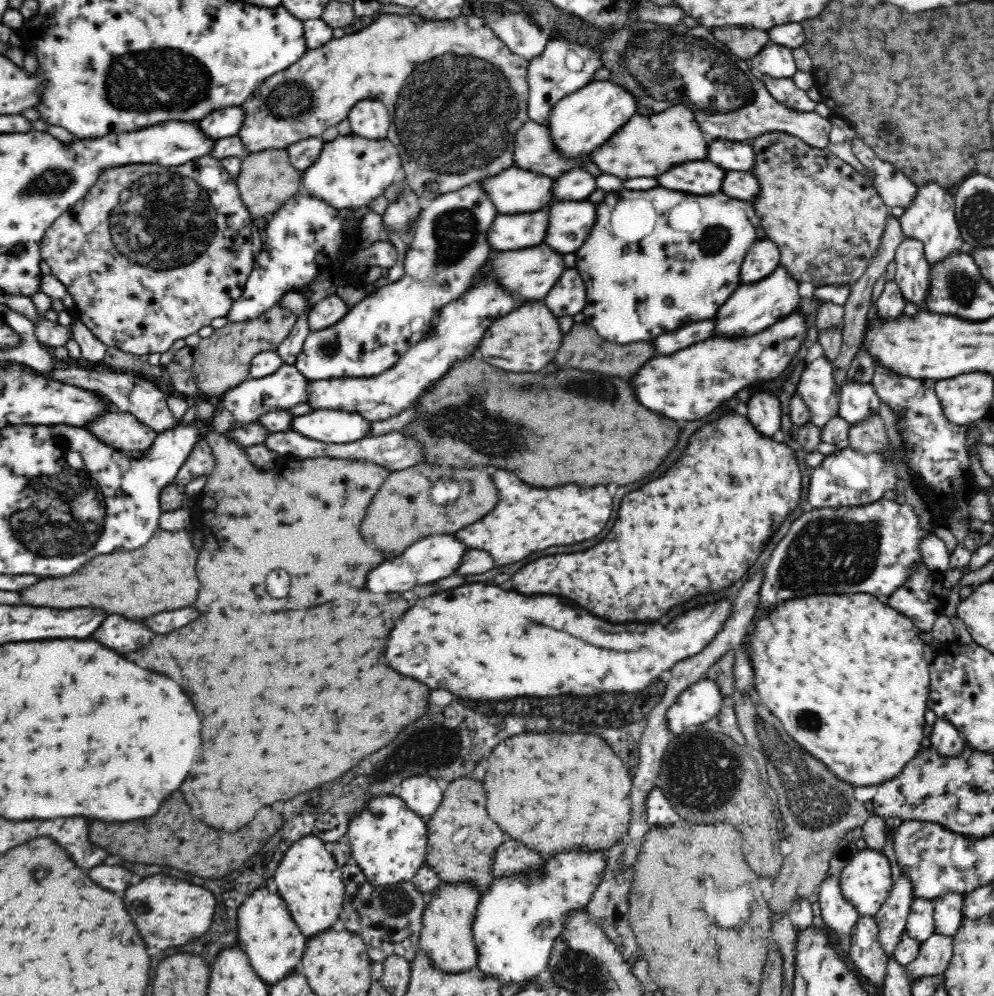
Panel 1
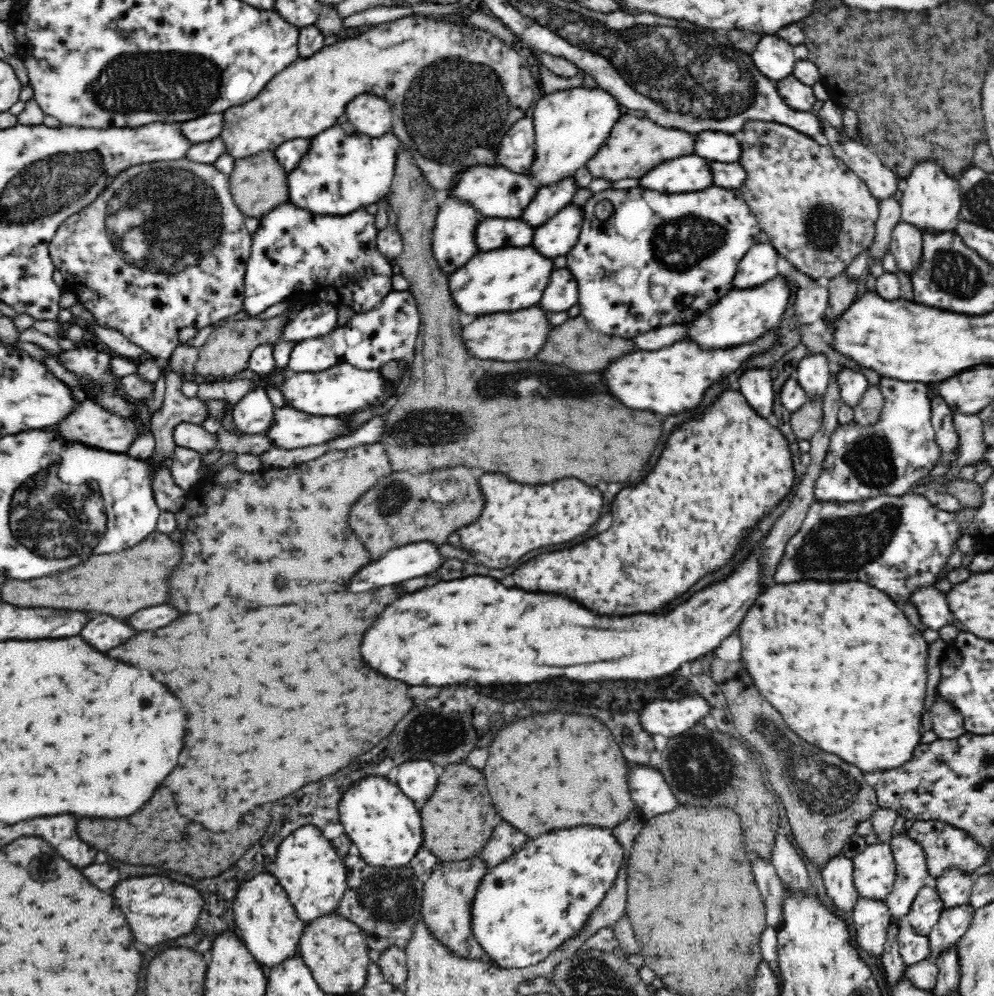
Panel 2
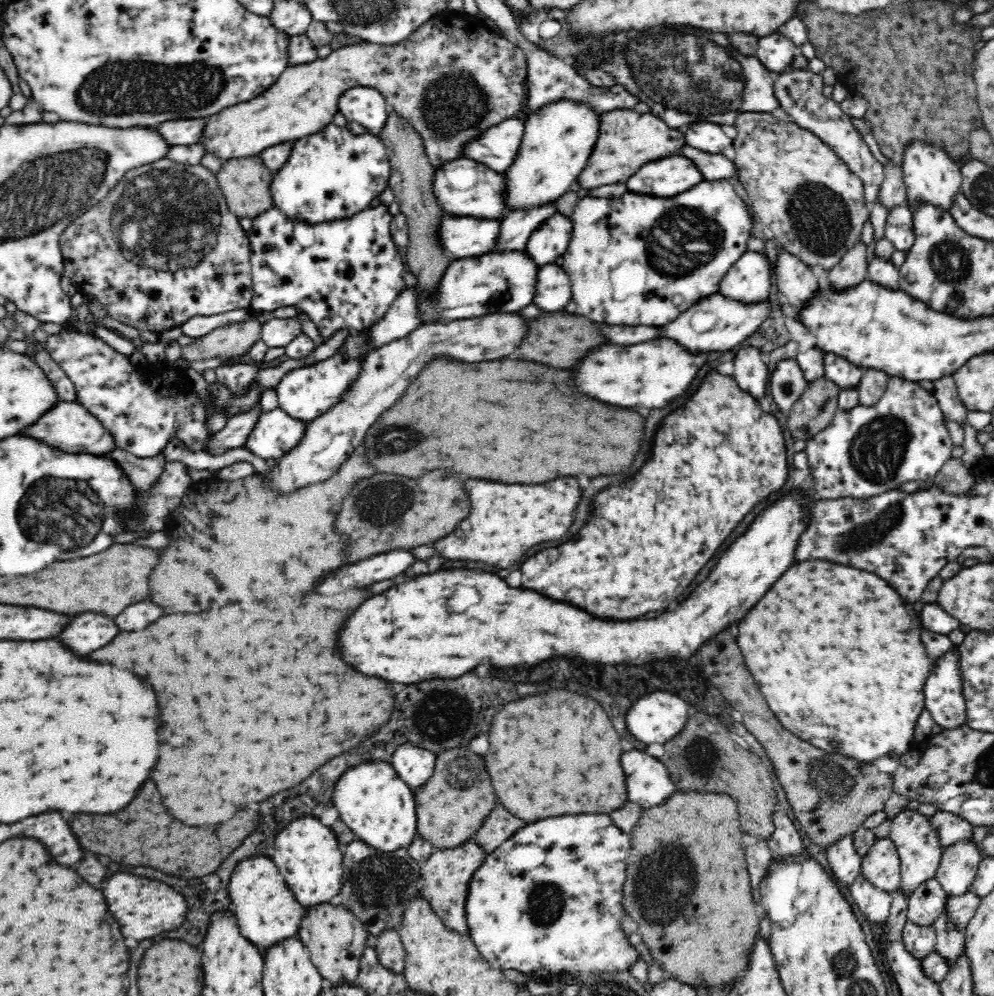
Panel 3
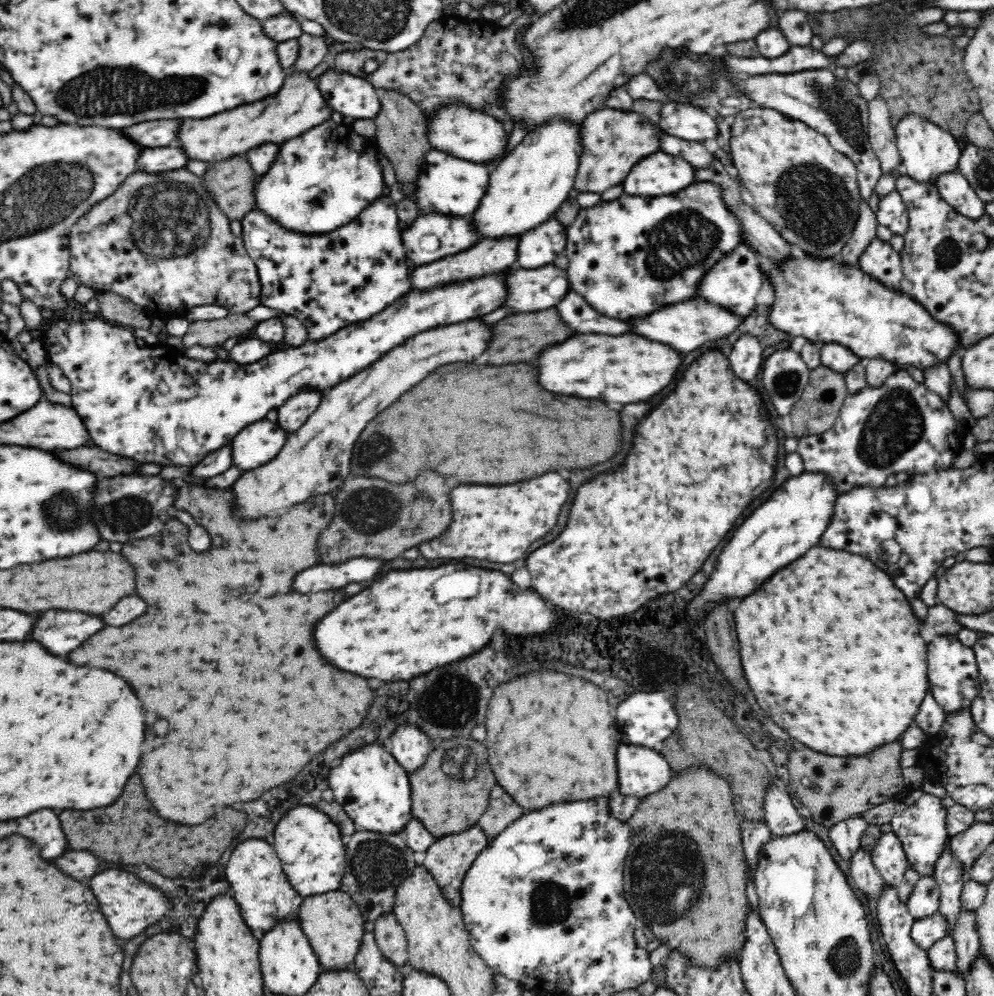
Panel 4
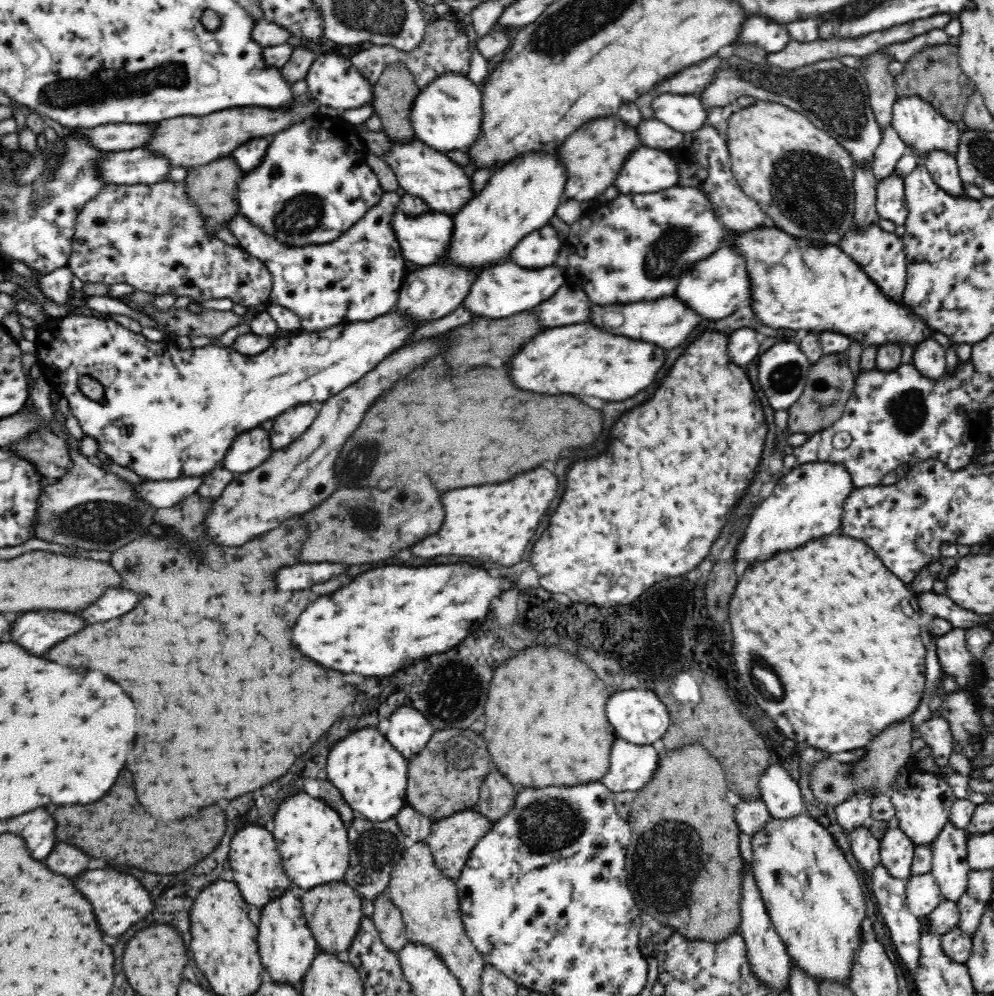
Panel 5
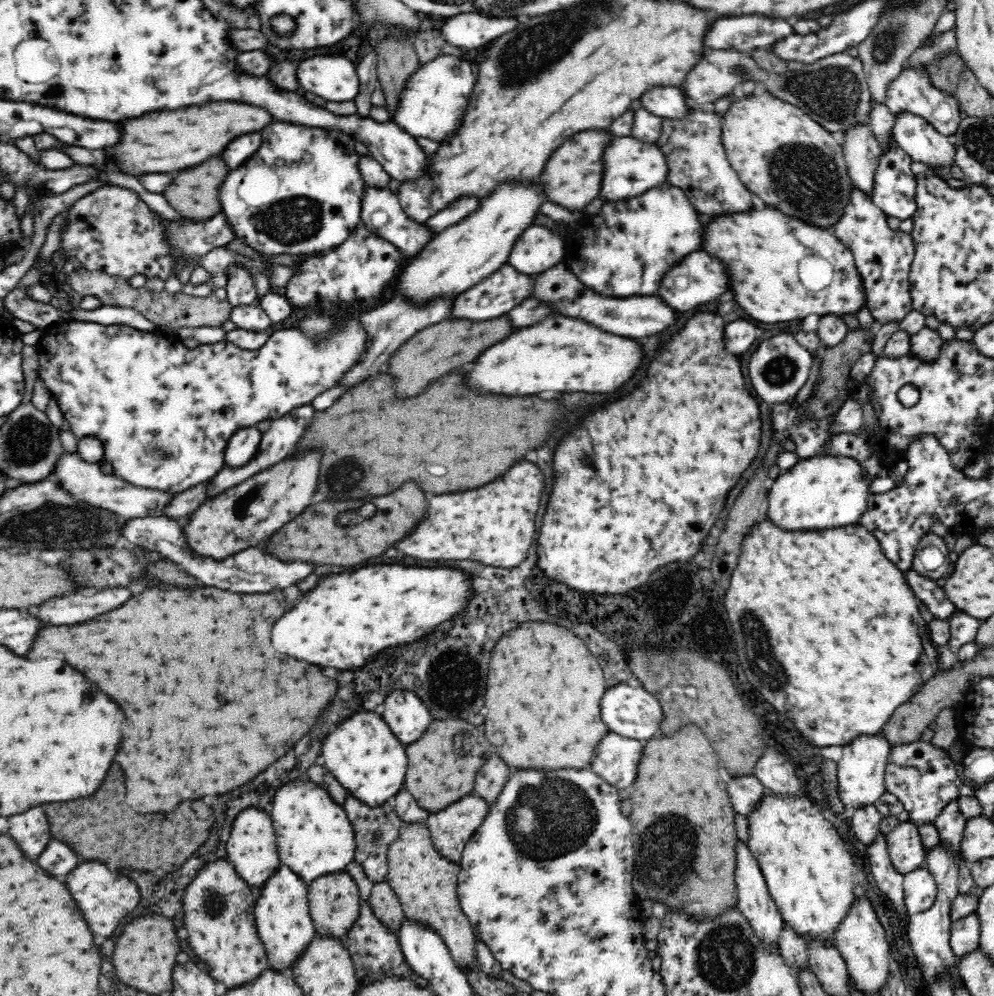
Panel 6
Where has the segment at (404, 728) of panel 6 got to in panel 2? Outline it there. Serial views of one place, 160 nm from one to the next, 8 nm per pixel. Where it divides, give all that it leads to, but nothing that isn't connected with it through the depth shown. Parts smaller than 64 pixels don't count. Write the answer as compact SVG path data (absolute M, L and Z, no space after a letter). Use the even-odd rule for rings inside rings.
M426 760L404 762L404 766L398 770L398 782L396 784L402 793L421 809L423 804L432 798L440 778L438 770L442 769L444 766L436 768L432 762L426 762Z

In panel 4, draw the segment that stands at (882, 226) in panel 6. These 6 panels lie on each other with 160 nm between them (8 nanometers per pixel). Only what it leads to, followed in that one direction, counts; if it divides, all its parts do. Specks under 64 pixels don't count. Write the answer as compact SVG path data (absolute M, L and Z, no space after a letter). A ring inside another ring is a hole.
M873 238L860 255L859 266L888 288L898 290L902 280L901 253L892 249L889 242Z

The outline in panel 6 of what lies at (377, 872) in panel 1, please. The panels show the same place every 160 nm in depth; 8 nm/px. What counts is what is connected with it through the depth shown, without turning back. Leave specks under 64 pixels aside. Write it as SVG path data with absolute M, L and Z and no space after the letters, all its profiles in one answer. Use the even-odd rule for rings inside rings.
M362 711L344 720L322 744L322 758L326 768L352 797L365 806L380 808L384 803L394 801L404 788L407 771L406 747L392 733L383 717L374 711Z

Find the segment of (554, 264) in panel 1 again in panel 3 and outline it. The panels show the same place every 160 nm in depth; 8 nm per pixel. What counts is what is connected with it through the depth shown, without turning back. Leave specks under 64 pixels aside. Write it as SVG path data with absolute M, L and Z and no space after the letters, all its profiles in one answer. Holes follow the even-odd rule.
M494 250L480 256L452 259L437 291L433 295L420 294L419 308L423 321L426 323L449 322L487 314L519 313L534 300L538 268L540 266L537 266L525 250L506 250L504 252Z

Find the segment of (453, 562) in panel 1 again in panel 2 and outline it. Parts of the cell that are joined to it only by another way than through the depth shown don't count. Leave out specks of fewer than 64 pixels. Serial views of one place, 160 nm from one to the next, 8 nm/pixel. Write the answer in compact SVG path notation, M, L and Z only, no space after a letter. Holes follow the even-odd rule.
M418 542L418 544L408 544L401 546L386 553L380 560L373 561L364 566L364 568L355 574L348 585L348 592L368 592L374 588L382 588L382 586L392 586L392 584L400 584L404 580L410 578L418 578L418 576L426 576L436 572L442 566L442 554L438 552L438 546L432 542Z

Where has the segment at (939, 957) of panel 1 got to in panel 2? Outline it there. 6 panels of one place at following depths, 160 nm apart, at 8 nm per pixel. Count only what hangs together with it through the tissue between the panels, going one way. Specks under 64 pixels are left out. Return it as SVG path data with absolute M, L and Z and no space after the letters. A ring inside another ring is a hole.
M968 902L941 912L938 922L931 928L928 936L928 941L930 941L928 960L935 962L936 957L955 946L968 930L974 911Z

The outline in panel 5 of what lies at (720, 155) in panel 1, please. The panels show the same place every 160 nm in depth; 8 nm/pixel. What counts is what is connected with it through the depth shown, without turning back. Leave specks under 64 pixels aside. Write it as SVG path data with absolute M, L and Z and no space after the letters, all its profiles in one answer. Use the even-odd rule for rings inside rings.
M662 94L652 102L652 108L657 120L682 134L694 134L709 124L700 97Z

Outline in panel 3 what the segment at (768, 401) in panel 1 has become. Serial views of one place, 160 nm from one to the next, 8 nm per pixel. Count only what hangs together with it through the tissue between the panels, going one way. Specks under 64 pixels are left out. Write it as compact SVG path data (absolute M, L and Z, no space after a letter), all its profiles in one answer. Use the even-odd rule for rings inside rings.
M742 348L734 358L734 378L742 390L752 394L756 400L766 396L766 386L772 369L764 364L764 356L756 348Z

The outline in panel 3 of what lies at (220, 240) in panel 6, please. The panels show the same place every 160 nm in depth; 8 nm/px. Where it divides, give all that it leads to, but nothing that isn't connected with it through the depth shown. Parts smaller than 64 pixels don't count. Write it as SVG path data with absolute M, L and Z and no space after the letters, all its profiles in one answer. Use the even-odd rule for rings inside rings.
M382 204L350 218L318 224L290 218L275 206L259 214L247 233L252 273L250 309L270 312L296 304L326 339L338 330L368 330L408 287L404 283L403 251L390 237L392 218Z

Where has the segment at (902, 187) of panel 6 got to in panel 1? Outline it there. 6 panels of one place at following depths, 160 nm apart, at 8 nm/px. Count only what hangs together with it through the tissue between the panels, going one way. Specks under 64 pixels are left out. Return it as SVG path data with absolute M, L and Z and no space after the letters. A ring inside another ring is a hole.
M905 237L895 252L896 273L894 281L906 302L912 302L918 311L927 310L927 296L931 283L931 268L926 261L920 241Z

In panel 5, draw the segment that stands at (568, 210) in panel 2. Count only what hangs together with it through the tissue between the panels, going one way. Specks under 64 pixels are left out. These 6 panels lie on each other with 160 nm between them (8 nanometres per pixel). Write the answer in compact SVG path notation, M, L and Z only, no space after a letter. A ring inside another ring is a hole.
M544 226L528 236L524 236L512 252L512 262L524 268L544 268L552 266L560 254L564 243L560 242L552 226Z

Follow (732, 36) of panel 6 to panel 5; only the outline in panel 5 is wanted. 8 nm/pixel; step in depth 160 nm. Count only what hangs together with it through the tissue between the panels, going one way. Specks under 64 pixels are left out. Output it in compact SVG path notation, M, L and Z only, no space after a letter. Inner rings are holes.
M754 16L754 18L748 18L738 40L752 42L752 44L764 48L766 52L780 52L780 50L784 50L790 38L788 38L788 32L784 26Z

